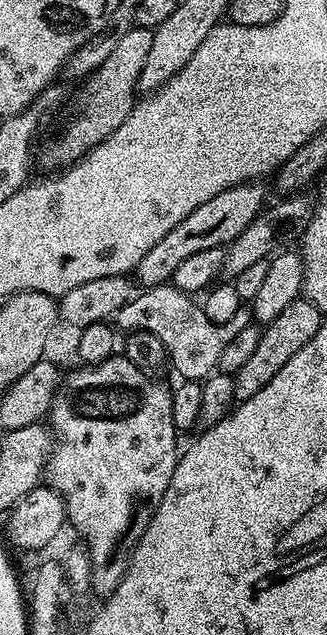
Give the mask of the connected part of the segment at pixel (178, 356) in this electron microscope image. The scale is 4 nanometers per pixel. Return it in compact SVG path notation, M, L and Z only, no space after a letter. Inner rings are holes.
M163 285L153 292L150 299L150 308L146 311L146 299L142 293L135 294L132 301L128 301L116 316L116 323L123 332L147 331L166 346L166 358L169 366L174 366L174 371L186 381L202 381L217 368L220 361L220 353L233 341L244 329L252 326L251 308L244 305L236 309L236 314L223 323L208 321L208 317L202 312L201 306L194 303L187 292L181 291L173 285Z

